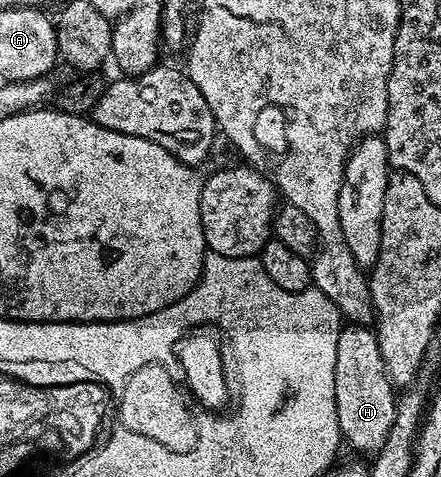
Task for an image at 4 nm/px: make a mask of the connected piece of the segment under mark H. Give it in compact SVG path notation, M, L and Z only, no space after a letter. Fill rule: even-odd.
M347 323L340 328L337 335L337 367L333 367L333 391L337 399L337 423L344 442L347 441L359 453L374 455L385 443L389 435L389 427L393 427L397 390L391 384L385 371L385 359L381 359L379 338L374 328L363 323Z

